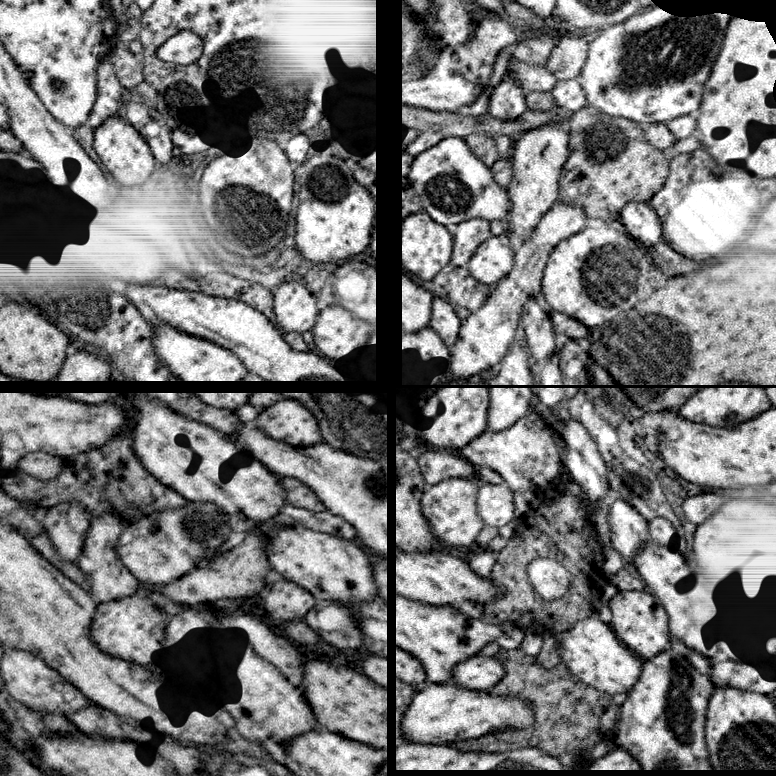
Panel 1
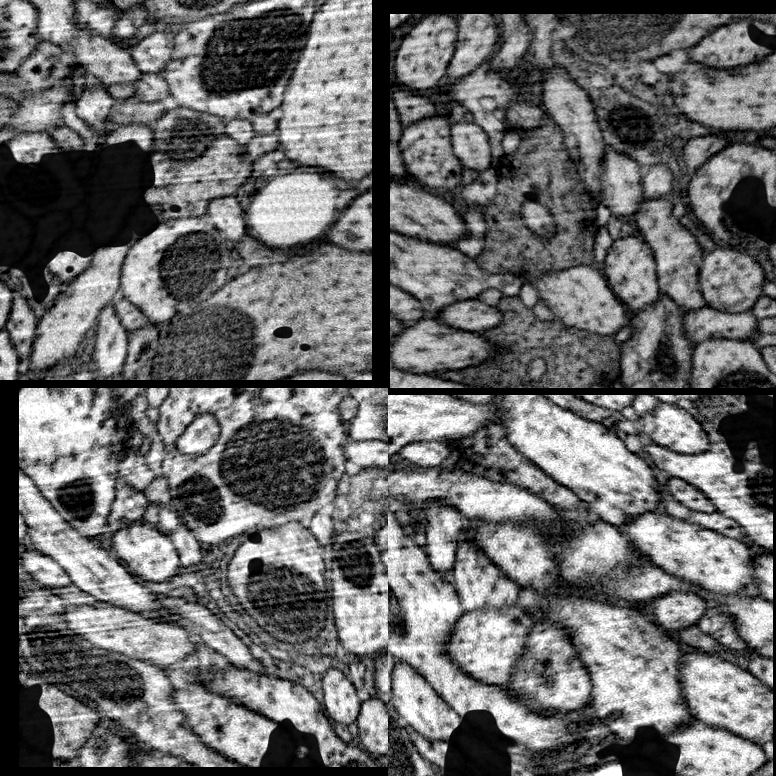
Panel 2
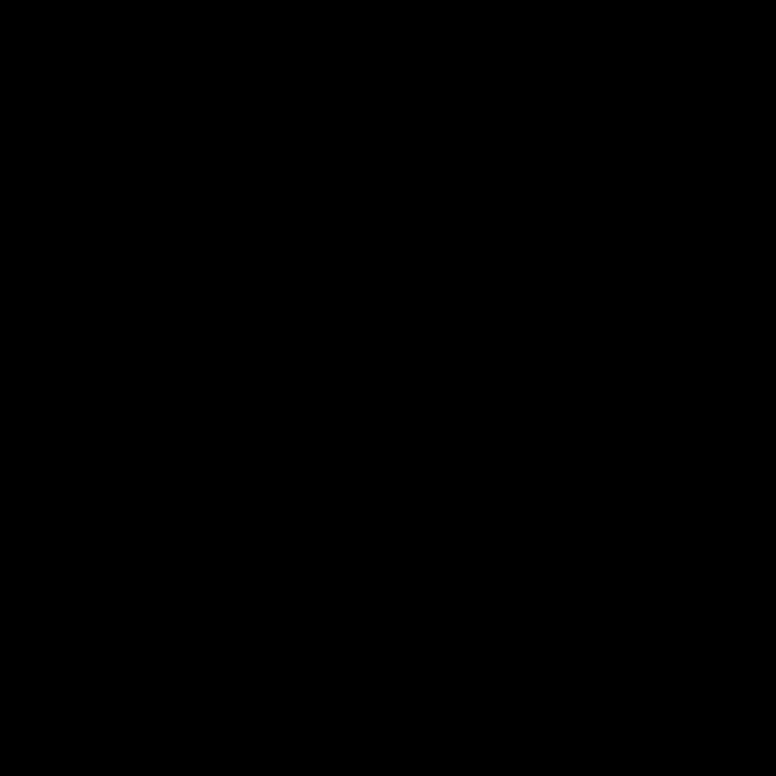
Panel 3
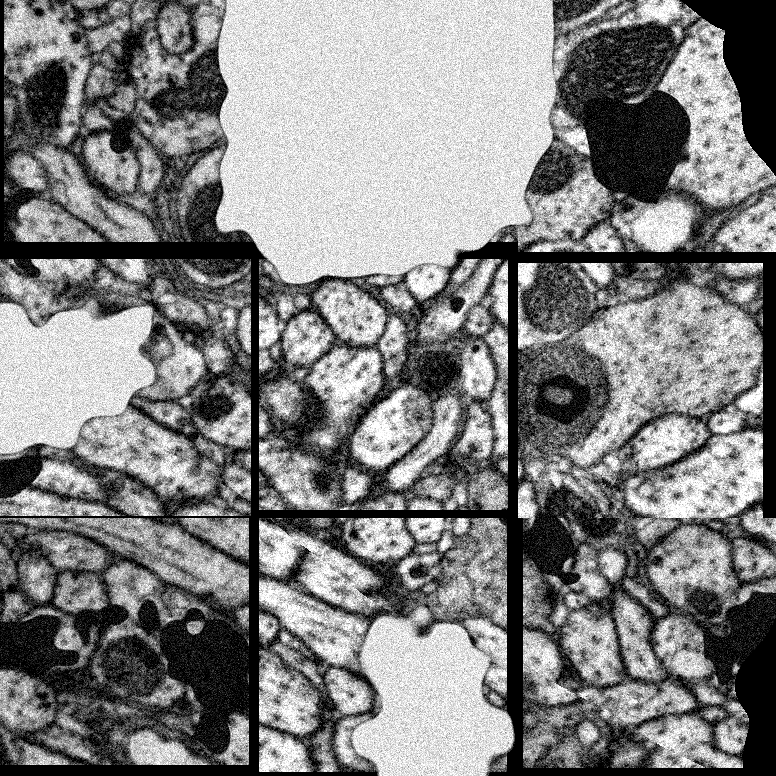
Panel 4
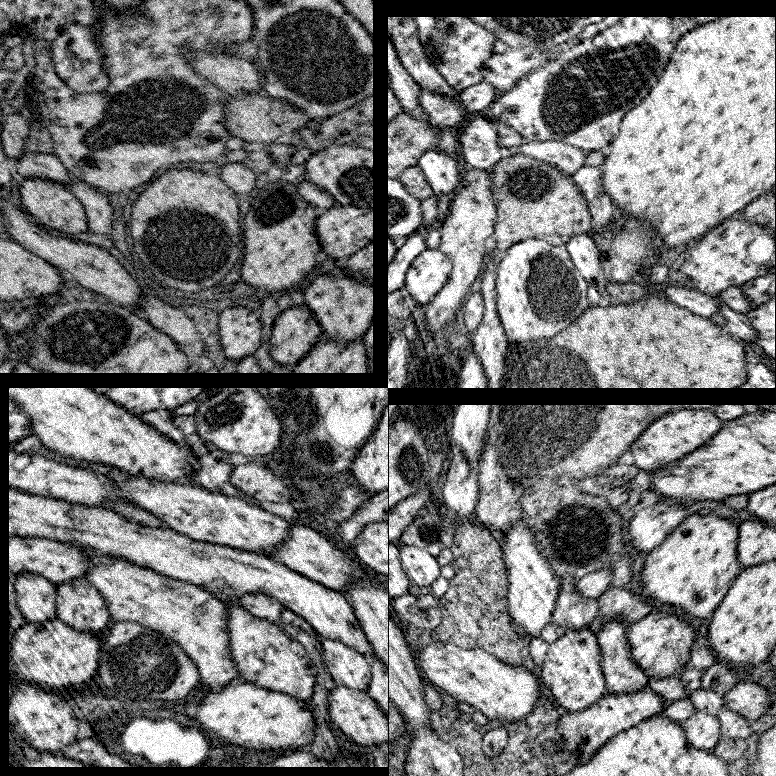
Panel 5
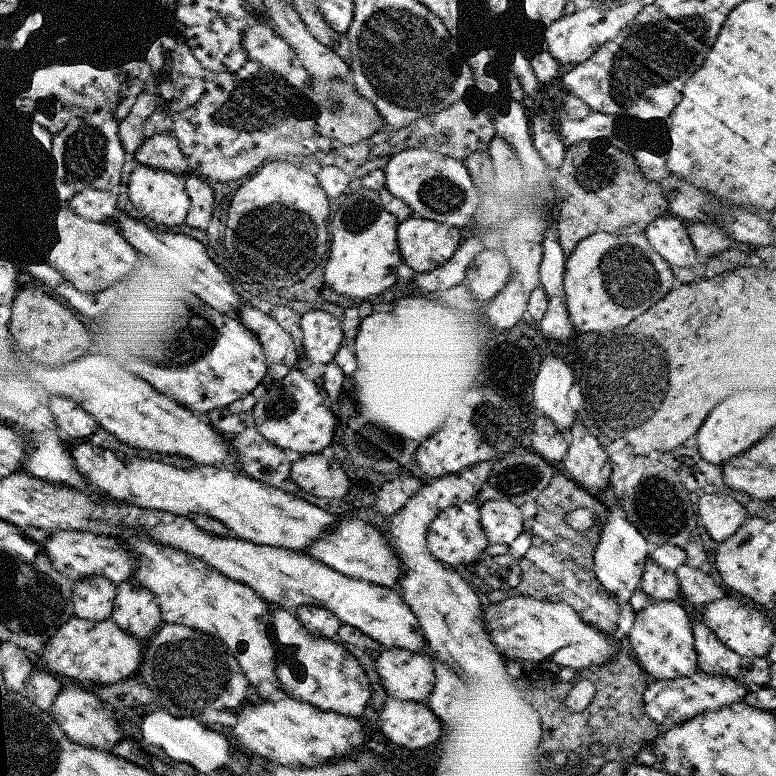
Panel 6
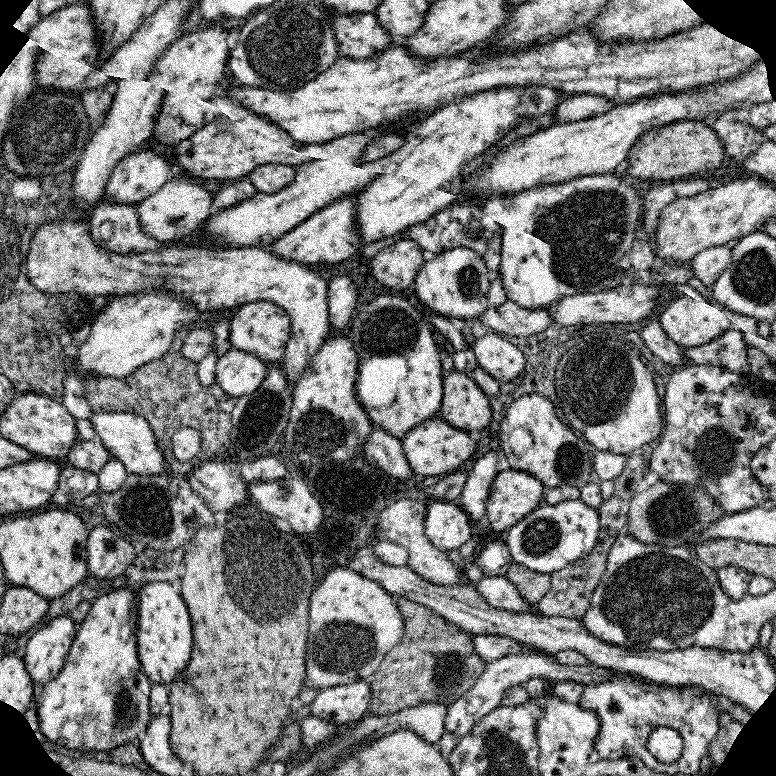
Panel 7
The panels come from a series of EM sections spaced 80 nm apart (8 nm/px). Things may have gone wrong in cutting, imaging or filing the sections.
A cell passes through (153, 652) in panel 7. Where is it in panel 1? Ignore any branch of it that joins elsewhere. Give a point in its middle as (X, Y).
(729, 403)

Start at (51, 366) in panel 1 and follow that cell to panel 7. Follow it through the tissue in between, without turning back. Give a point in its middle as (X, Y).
(679, 148)

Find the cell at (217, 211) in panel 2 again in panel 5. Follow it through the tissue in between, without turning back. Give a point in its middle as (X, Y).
(583, 252)

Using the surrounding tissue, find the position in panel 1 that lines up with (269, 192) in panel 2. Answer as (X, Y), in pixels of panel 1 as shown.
(687, 200)

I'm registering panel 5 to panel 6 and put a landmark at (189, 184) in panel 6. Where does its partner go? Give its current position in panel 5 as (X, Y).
(84, 199)

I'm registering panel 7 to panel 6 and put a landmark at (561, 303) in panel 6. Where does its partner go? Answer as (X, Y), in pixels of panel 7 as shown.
(368, 573)

